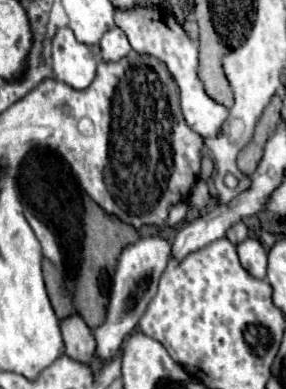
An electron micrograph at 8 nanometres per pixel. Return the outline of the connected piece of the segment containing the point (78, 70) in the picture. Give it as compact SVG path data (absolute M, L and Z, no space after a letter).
M59 28L51 40L55 78L75 90L87 88L95 78L97 60L91 50L75 40L69 28Z

